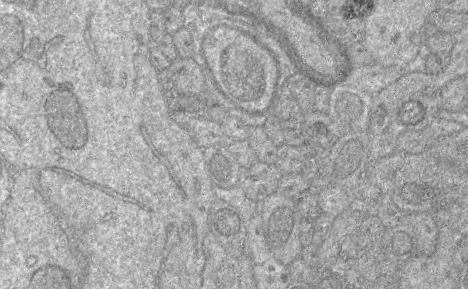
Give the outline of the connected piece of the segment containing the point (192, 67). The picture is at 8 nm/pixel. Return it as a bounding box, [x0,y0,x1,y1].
[169,57,207,95]

